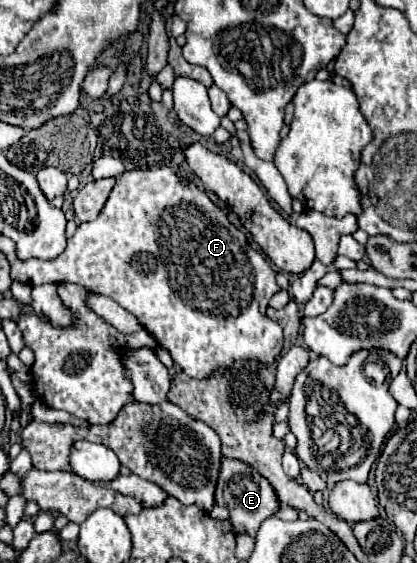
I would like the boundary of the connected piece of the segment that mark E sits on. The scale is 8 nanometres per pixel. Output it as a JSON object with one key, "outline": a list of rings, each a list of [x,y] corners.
{"outline":[[[222,458],[220,476],[216,484],[216,504],[228,508],[234,530],[246,532],[250,536],[254,536],[260,524],[278,510],[278,498],[274,496],[274,490],[268,484],[268,480],[260,476],[256,470],[252,470],[250,466],[246,466],[244,462],[228,460],[228,458]]]}

